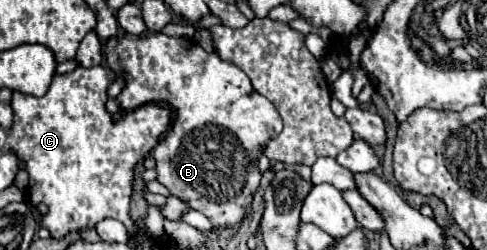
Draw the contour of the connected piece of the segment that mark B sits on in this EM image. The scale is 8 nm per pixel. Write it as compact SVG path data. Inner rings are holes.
M125 33L123 39L109 37L103 45L103 53L105 65L115 73L115 77L125 79L125 87L117 95L119 109L131 111L145 103L161 103L171 105L175 111L171 129L151 151L157 163L157 181L165 185L171 195L183 199L191 209L203 213L213 225L211 231L217 233L223 227L241 225L245 211L253 201L253 193L261 183L257 159L263 155L267 141L275 139L283 131L283 121L275 105L253 89L249 77L239 67L219 59L217 53L207 53L191 39L169 37L165 33L155 33L149 37Z

